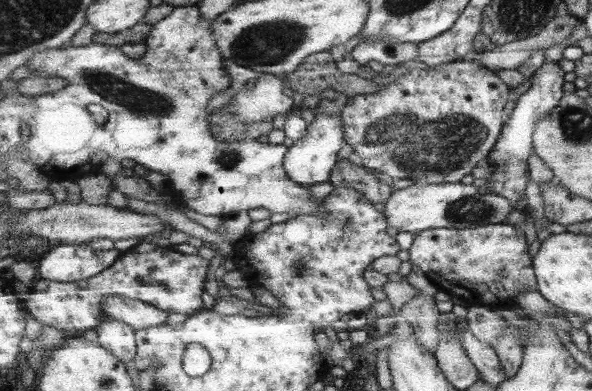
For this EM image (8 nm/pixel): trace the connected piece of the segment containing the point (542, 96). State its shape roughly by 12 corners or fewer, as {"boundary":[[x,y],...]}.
{"boundary":[[545,62],[516,100],[487,190],[517,207],[531,181],[537,124],[566,94],[565,71]]}

